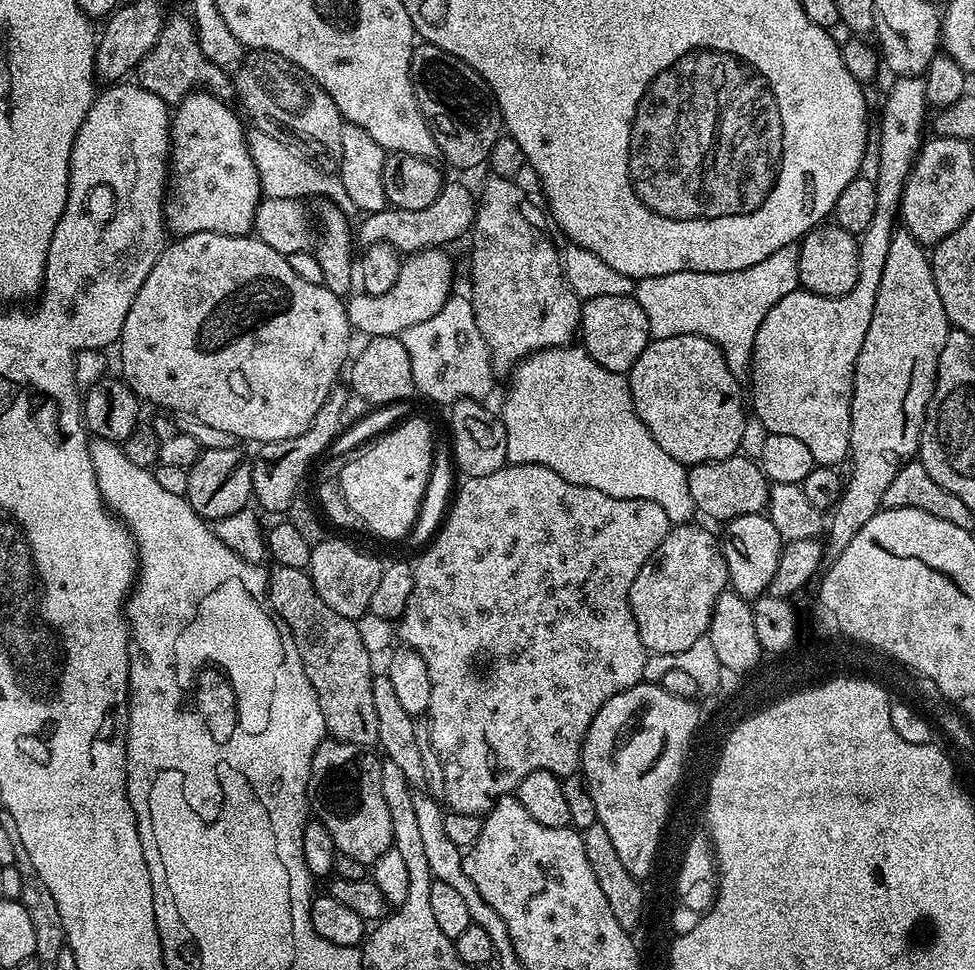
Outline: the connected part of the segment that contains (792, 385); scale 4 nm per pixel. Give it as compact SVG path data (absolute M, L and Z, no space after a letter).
M901 76L893 79L893 81L892 89L889 90L888 97L884 100L884 109L880 112L880 157L876 160L876 172L874 171L876 193L878 194L878 206L876 207L874 219L870 221L870 226L866 226L866 230L858 238L860 246L860 273L858 274L858 282L854 286L854 290L850 290L850 294L846 294L845 296L819 296L814 292L805 292L803 290L797 290L790 294L786 294L781 301L775 302L773 308L770 309L763 318L762 324L758 326L757 336L754 338L752 380L750 383L751 411L756 418L761 420L767 432L773 432L774 434L790 434L794 438L800 439L804 445L808 447L810 454L814 454L817 465L820 466L839 466L845 463L850 456L848 447L850 446L852 387L854 386L854 370L858 362L858 350L862 350L862 341L866 338L866 330L870 330L870 318L874 318L874 298L878 298L878 282L882 282L882 266L886 266L886 254L890 251L890 240L893 232L897 231L898 228L900 199L904 194L904 183L908 181L908 176L912 172L912 163L916 161L916 154L919 152L921 144L923 144L926 139L924 128L926 132L926 117L929 115L930 105L926 98L923 79L919 76Z

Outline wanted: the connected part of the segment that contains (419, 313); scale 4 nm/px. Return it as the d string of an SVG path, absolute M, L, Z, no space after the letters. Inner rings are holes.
M424 249L411 253L401 261L398 279L386 294L366 295L363 292L349 297L346 304L348 322L355 331L367 337L397 336L410 326L432 318L451 296L454 270L443 249Z

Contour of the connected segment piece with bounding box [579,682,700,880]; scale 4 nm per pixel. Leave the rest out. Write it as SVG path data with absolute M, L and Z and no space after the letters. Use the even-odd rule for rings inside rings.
M658 682L635 684L606 701L594 714L584 739L579 771L594 802L596 823L606 826L622 866L639 880L646 879L658 860L655 844L669 789L676 780L684 749L692 743L691 734L700 722L692 709L695 701L670 694Z

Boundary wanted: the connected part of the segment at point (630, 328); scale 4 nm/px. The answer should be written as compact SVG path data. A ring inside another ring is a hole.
M606 294L602 298L590 298L581 303L578 336L598 366L627 374L650 343L651 330L646 313L635 298L631 295Z

